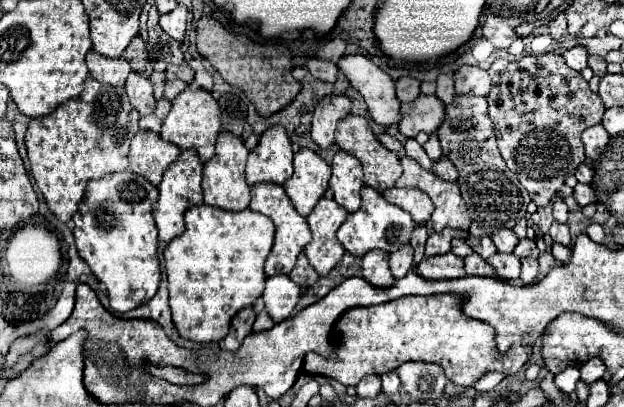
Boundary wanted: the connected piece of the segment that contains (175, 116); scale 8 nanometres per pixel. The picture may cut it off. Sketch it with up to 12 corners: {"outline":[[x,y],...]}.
{"outline":[[204,89],[172,101],[160,137],[208,163],[220,107]]}

